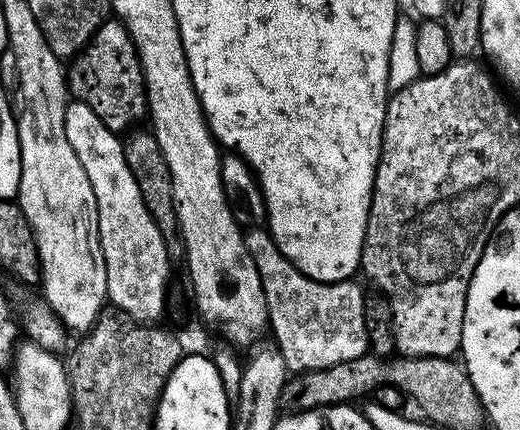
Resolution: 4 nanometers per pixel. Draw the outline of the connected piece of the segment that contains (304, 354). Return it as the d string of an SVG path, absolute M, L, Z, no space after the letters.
M249 228L244 240L262 281L269 328L274 333L275 346L282 353L282 359L291 374L342 365L342 361L354 361L369 354L368 319L364 316L364 291L356 281L324 283L304 275L281 254L272 235L265 228Z

